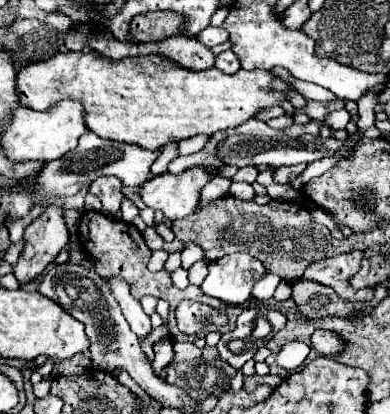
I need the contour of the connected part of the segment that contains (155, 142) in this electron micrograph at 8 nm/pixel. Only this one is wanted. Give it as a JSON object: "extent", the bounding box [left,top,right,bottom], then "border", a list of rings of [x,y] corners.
{"extent":[17,50,291,150],"border":[[[79,50],[79,52],[65,52],[55,54],[49,60],[29,64],[19,70],[17,86],[21,96],[21,106],[29,106],[33,110],[47,110],[49,104],[69,98],[77,100],[85,106],[87,112],[87,124],[89,130],[95,132],[101,138],[115,140],[115,142],[129,142],[139,148],[147,150],[159,150],[161,146],[169,144],[167,140],[187,140],[197,134],[213,136],[221,130],[231,130],[247,122],[249,118],[255,118],[263,108],[279,106],[285,100],[291,100],[287,92],[273,90],[273,82],[281,80],[269,70],[239,70],[237,74],[223,74],[217,68],[207,70],[187,70],[163,56],[137,56],[137,58],[123,58],[123,60],[111,60],[91,50]]]}

